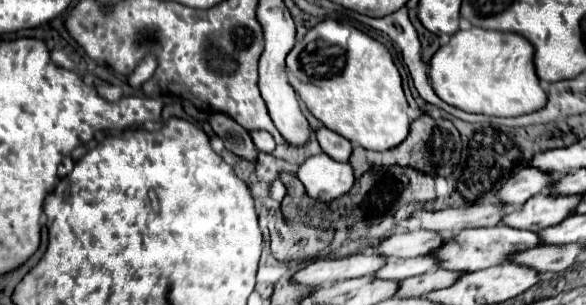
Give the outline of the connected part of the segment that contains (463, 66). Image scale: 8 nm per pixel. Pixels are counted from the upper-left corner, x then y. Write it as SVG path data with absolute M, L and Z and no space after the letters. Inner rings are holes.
M470 28L456 32L430 60L430 84L450 106L488 116L522 116L540 110L546 94L534 70L534 46L512 32Z

